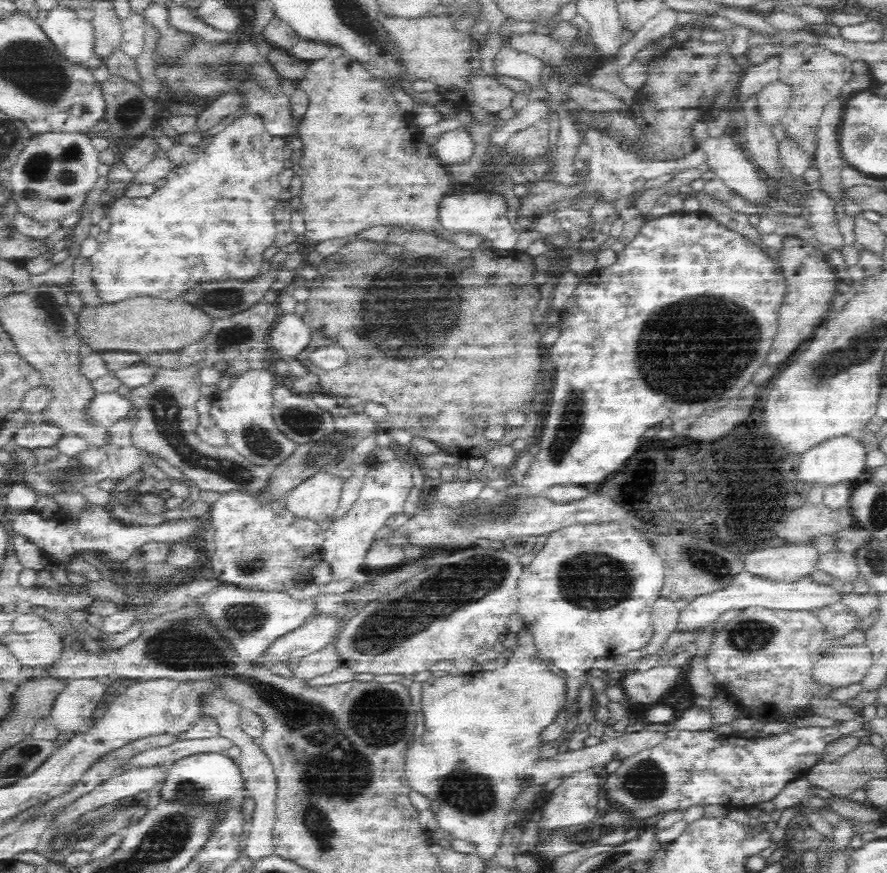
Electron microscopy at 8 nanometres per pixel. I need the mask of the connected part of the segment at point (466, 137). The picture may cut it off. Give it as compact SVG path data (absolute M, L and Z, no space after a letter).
M458 128L442 133L432 151L443 165L464 164L474 156L474 145L470 134Z

